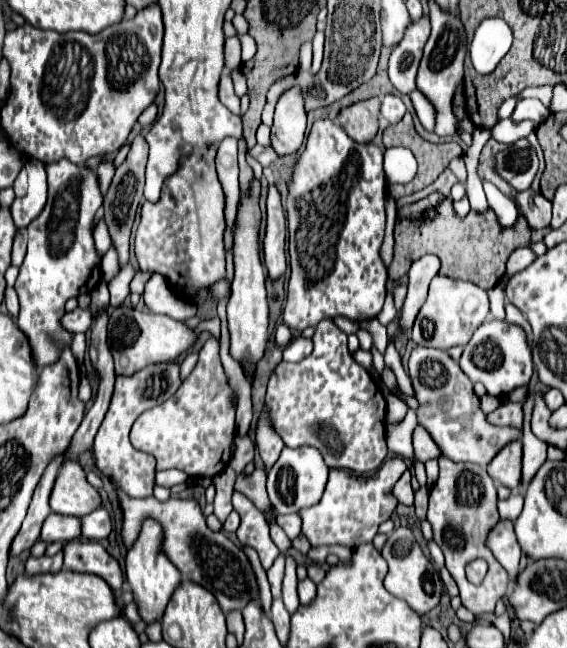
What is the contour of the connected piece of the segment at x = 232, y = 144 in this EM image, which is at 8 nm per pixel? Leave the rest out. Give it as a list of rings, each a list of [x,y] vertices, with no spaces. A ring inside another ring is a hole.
[[[223,139],[219,145],[217,157],[215,157],[215,167],[219,175],[219,183],[223,187],[225,197],[229,203],[225,205],[225,215],[227,215],[227,229],[225,229],[225,251],[231,249],[233,235],[231,235],[231,225],[237,215],[237,203],[239,203],[239,167],[237,167],[237,139]]]

